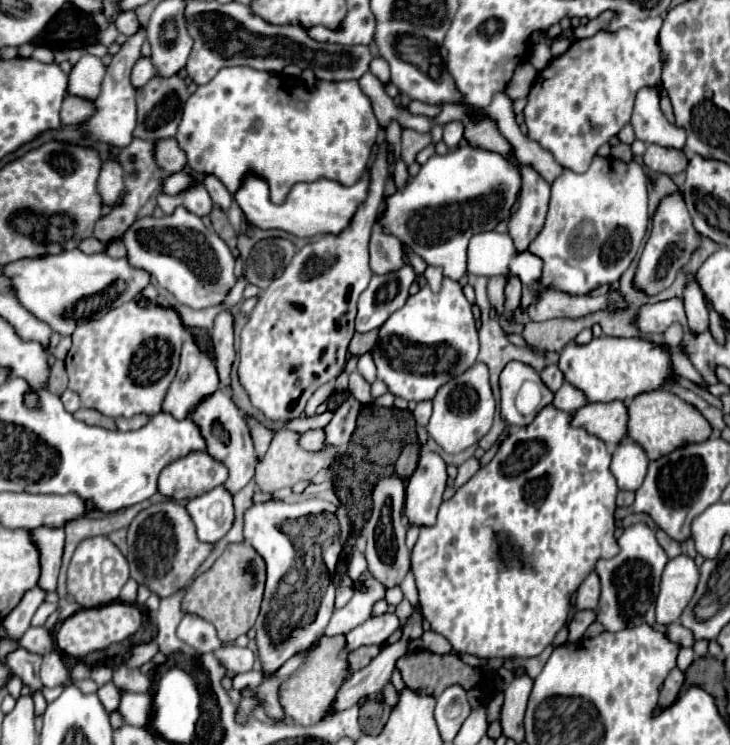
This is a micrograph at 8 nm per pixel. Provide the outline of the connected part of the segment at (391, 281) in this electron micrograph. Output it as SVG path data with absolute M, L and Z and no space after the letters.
M409 263L387 275L373 275L369 287L359 297L355 329L359 333L367 333L381 327L393 311L405 305L413 281L415 271Z

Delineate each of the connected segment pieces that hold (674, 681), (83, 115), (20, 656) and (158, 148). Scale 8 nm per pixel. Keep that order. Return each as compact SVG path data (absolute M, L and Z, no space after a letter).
M675 667L675 669L667 675L667 679L665 679L665 683L663 683L659 705L661 705L661 707L669 707L669 705L677 699L677 693L679 693L681 685L683 685L683 671L681 671L679 667Z
M65 95L61 105L61 121L65 125L75 125L93 115L93 103L75 95Z
M19 647L19 649L15 649L15 651L9 655L7 665L9 665L9 669L11 669L17 677L21 677L23 685L27 685L33 693L43 689L43 685L41 685L41 681L39 681L41 655L29 653L27 649Z
M175 139L155 141L153 155L155 155L155 163L157 163L159 169L163 169L165 173L181 171L181 169L187 165L187 155L179 149L179 145L177 145Z

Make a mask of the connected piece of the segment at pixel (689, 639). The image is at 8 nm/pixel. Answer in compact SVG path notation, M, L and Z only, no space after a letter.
M671 623L667 629L665 629L665 637L671 641L671 643L677 643L679 647L693 647L695 639L693 639L693 633L685 627L681 627L679 623Z

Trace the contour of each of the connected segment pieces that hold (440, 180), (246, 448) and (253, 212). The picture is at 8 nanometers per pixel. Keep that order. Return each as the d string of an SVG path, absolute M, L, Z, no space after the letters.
M461 145L459 149L455 149L455 151L447 153L447 155L433 155L433 157L429 157L429 159L427 159L427 163L425 163L425 165L421 165L421 171L413 177L413 181L411 181L411 183L407 183L407 185L405 185L403 189L399 189L395 195L387 197L387 211L385 211L383 219L381 219L381 223L383 223L383 229L385 229L387 233L391 233L391 235L399 237L403 243L407 243L407 245L409 245L409 247L411 247L419 257L423 257L429 265L441 267L445 277L459 281L459 279L467 273L467 245L469 245L469 239L471 239L473 235L477 235L477 233L493 231L493 229L497 227L497 223L499 223L499 221L507 221L507 219L509 219L509 215L511 215L513 205L517 203L517 195L519 195L519 191L521 191L521 173L519 173L519 167L517 167L517 163L515 163L515 161L505 159L503 155L499 155L499 153L495 153L495 151L485 151L485 149L481 149L481 147Z
M219 389L215 391L211 397L207 397L205 401L199 403L199 407L195 409L193 413L193 423L197 423L197 427L201 429L201 437L205 439L207 443L207 453L217 459L219 463L223 463L229 471L229 477L227 481L223 483L223 487L229 491L229 493L237 493L241 491L255 475L255 461L257 461L257 455L255 455L255 447L253 447L253 439L251 439L251 431L247 427L247 421L243 419L241 411L237 409L237 405L231 401L231 397Z
M369 171L361 175L361 179L353 185L341 185L339 181L331 179L317 179L311 183L295 183L293 189L289 191L285 203L271 203L269 199L269 185L265 179L249 173L241 181L241 187L235 191L233 199L241 207L245 219L249 225L259 227L259 229L281 229L287 233L293 233L295 237L315 237L319 233L329 233L329 235L339 235L349 227L353 215L357 213L357 207L367 199L369 191Z

